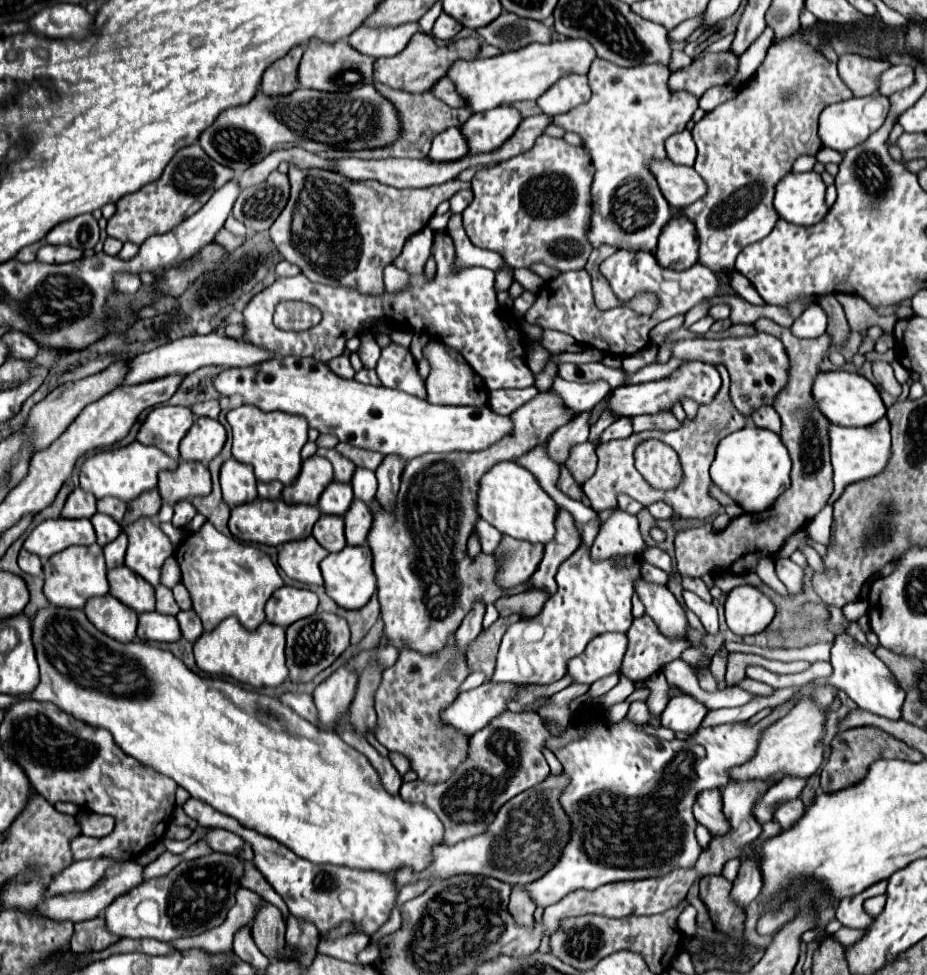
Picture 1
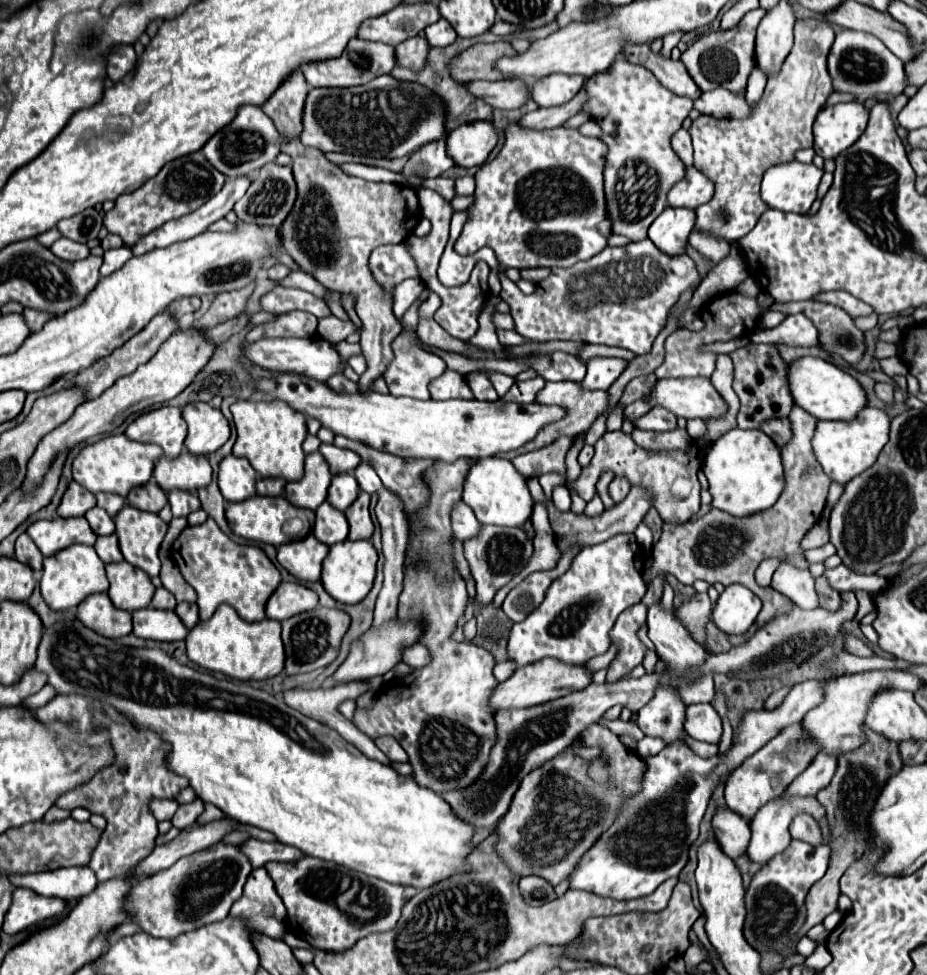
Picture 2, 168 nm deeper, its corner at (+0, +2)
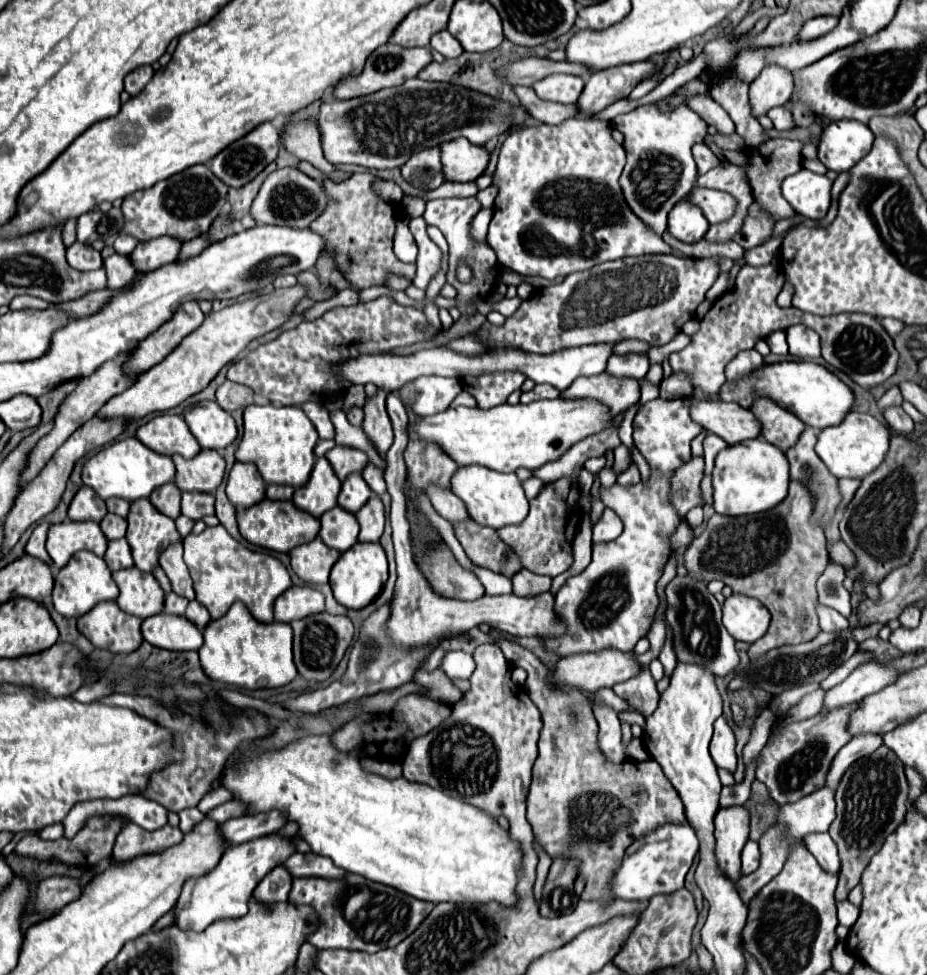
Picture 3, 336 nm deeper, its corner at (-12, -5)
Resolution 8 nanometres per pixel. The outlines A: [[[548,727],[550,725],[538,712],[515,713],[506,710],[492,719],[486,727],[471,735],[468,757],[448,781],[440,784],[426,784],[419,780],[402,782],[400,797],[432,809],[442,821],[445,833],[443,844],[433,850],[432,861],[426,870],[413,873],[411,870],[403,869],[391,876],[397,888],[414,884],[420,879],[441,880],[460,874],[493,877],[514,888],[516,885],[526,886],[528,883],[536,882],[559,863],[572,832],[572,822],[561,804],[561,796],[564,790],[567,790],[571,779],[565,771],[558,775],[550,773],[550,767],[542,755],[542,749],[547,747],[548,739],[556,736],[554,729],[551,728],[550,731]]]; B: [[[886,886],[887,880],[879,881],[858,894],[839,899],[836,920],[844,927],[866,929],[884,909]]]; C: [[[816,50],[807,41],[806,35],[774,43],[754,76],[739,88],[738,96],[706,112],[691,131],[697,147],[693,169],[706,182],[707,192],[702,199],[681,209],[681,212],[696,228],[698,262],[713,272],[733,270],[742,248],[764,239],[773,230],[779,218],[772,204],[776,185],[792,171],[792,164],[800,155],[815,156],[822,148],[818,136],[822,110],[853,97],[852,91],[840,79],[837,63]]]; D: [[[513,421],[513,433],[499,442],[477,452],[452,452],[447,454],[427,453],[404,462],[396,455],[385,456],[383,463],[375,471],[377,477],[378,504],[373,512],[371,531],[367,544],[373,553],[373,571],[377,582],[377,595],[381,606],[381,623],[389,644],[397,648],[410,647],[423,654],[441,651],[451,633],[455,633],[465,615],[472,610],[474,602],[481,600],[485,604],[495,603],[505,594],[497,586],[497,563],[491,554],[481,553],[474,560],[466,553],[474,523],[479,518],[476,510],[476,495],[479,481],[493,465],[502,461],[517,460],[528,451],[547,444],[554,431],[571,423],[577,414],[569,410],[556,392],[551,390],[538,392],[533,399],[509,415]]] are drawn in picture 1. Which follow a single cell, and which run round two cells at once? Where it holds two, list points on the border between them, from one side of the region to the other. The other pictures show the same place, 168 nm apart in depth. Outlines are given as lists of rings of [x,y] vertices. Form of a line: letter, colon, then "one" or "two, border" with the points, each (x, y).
A: two, border (550, 773), (529, 789), (512, 796), (497, 811), (483, 833), (454, 844), (442, 844)
B: two, border (884, 894), (875, 894), (862, 904), (863, 908), (873, 917)
C: one
D: two, border (407, 462), (400, 475), (400, 484), (394, 508), (389, 511), (378, 506)

